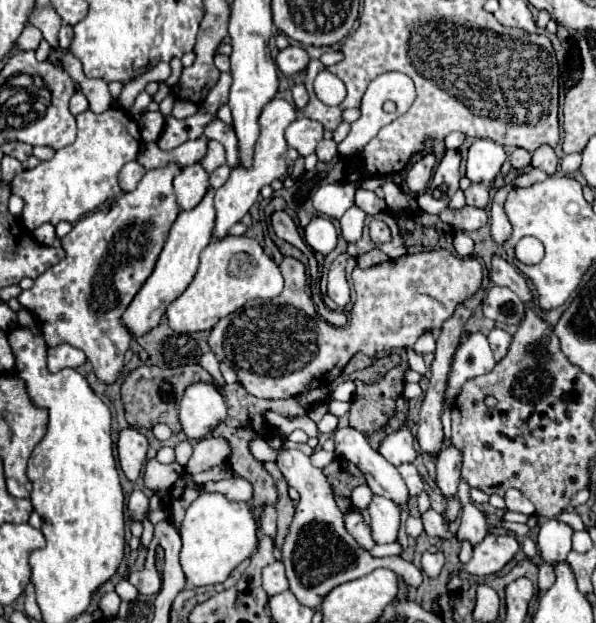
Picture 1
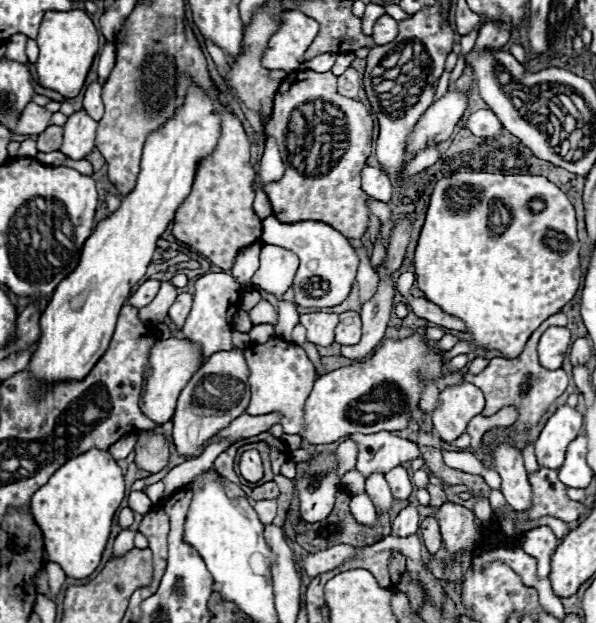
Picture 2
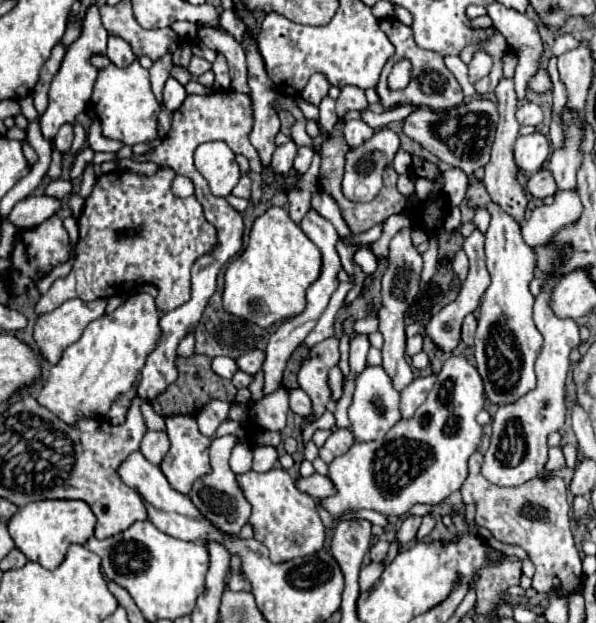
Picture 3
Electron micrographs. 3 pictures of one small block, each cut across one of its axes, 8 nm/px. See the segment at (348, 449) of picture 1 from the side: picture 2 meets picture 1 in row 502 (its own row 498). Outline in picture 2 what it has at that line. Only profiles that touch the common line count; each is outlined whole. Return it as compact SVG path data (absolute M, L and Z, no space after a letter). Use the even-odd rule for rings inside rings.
M396 466L390 472L386 472L386 480L390 484L390 490L396 500L408 500L412 494L412 482L408 476L408 470L404 466Z

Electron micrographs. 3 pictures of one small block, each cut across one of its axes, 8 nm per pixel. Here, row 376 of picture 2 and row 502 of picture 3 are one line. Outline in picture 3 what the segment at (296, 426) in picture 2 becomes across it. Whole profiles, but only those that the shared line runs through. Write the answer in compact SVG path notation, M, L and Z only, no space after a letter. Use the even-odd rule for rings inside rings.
M274 468L266 474L250 470L238 476L238 482L252 506L252 516L248 522L254 530L254 538L270 550L270 558L274 562L288 562L300 556L308 556L324 546L326 534L324 524L316 512L316 500L304 492L298 492L294 488L294 480L284 468Z

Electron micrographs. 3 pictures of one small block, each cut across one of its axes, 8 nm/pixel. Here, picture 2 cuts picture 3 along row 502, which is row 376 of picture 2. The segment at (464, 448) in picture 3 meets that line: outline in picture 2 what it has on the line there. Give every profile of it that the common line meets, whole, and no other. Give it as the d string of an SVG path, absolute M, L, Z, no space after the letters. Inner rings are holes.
M412 334L404 340L386 340L376 352L362 362L354 362L352 366L344 366L320 376L314 382L314 390L310 392L304 404L304 430L300 432L302 442L306 444L330 444L350 434L370 434L370 432L398 432L404 430L410 418L418 410L422 378L438 380L442 376L442 356L426 344L422 334Z

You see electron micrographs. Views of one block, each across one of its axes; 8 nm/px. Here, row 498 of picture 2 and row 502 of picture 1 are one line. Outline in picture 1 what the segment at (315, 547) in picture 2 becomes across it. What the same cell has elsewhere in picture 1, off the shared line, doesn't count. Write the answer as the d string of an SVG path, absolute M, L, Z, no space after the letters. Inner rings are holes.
M338 458L324 468L324 476L328 478L328 482L334 490L334 500L338 504L338 508L344 514L350 512L350 508L348 508L350 506L350 494L356 486L366 484L364 476L362 474L346 474L346 470L338 470Z

